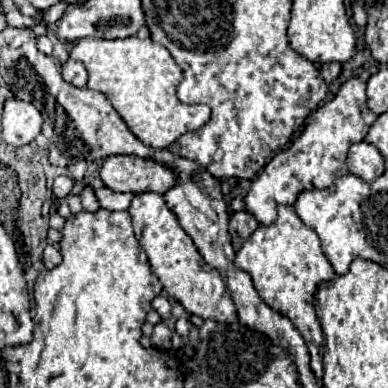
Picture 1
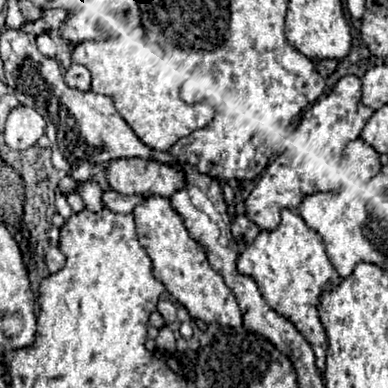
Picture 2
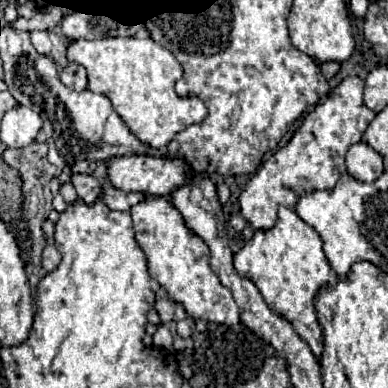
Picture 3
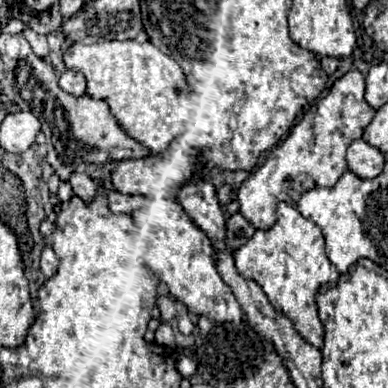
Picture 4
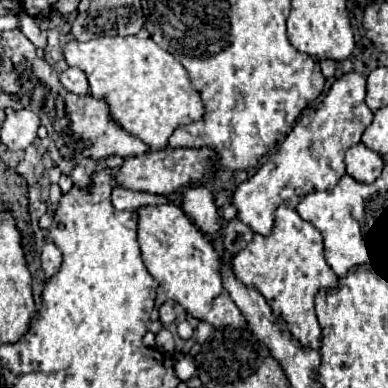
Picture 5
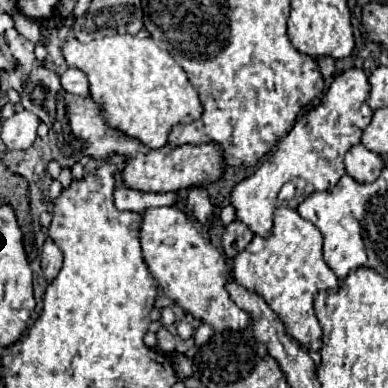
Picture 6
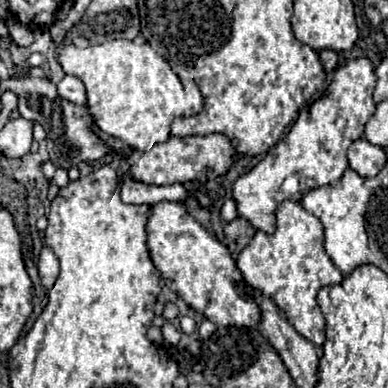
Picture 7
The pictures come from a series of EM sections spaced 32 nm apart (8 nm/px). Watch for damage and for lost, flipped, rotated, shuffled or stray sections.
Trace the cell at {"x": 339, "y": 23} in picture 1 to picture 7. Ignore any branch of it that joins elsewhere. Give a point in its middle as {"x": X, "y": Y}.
{"x": 323, "y": 12}

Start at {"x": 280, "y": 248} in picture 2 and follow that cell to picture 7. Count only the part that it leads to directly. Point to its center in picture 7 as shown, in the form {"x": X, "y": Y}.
{"x": 290, "y": 268}

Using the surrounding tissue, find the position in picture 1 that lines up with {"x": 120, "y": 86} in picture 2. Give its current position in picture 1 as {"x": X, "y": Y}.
{"x": 117, "y": 83}

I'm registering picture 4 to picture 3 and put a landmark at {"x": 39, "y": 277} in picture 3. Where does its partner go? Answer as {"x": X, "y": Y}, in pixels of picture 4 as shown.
{"x": 38, "y": 280}

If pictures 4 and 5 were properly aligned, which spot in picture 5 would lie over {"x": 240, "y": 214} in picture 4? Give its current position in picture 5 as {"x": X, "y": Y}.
{"x": 239, "y": 217}

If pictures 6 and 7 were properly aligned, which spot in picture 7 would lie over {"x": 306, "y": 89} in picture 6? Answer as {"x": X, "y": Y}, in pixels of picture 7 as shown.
{"x": 309, "y": 83}

